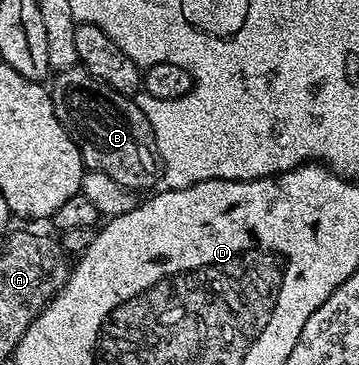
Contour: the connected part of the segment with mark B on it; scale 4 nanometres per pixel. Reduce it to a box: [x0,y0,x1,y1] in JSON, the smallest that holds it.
[51,65,159,193]

